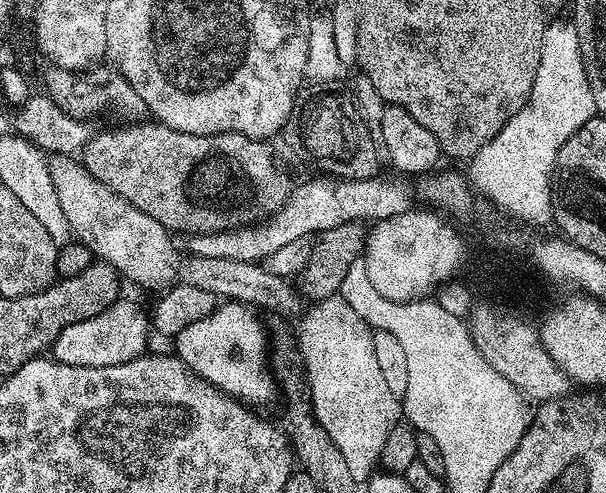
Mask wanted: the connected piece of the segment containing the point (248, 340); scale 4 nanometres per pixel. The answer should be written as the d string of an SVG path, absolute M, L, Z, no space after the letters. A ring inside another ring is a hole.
M228 300L217 305L216 311L210 316L197 320L195 324L190 324L190 328L182 328L182 332L174 338L175 357L181 358L192 373L249 408L268 406L275 398L276 401L278 398L276 379L270 369L270 338L267 333L264 335L264 326L256 314L259 313L253 307L246 306L243 302Z

